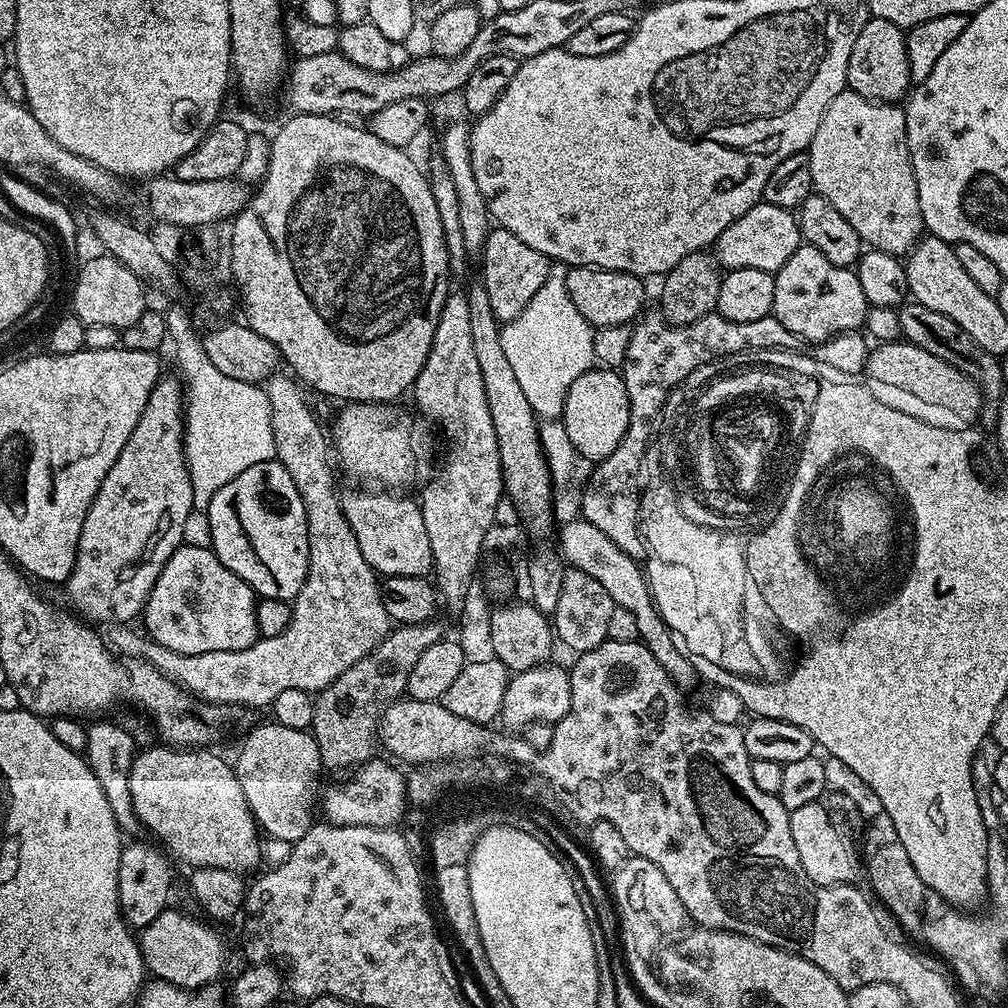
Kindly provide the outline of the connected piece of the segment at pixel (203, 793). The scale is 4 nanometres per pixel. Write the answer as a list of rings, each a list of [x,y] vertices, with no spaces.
[[[159,746],[135,753],[132,769],[129,770],[130,793],[134,812],[139,823],[148,827],[155,839],[177,861],[193,868],[221,868],[241,874],[248,871],[260,860],[260,838],[262,832],[252,816],[241,783],[236,777],[235,767],[208,748],[174,748]]]

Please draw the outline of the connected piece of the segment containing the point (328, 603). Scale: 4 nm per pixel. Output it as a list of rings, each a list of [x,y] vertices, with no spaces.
[[[273,374],[266,381],[274,426],[275,459],[279,460],[282,466],[286,466],[286,474],[294,478],[294,490],[298,490],[302,506],[306,510],[308,531],[308,573],[302,590],[296,595],[296,599],[291,601],[290,626],[286,626],[282,634],[256,639],[246,650],[214,650],[206,654],[185,656],[166,650],[166,646],[155,644],[143,631],[135,632],[132,626],[112,626],[107,629],[107,643],[121,657],[145,660],[147,664],[153,664],[163,676],[170,677],[185,692],[197,696],[207,704],[234,704],[246,710],[248,707],[267,709],[274,702],[274,698],[278,698],[278,694],[283,694],[286,690],[306,690],[315,694],[330,686],[330,682],[334,682],[338,674],[350,670],[354,662],[370,654],[370,650],[380,645],[390,631],[386,606],[382,606],[380,597],[378,573],[370,566],[370,562],[366,562],[366,558],[362,558],[362,550],[358,550],[358,540],[354,538],[354,530],[350,530],[346,514],[342,514],[340,492],[338,487],[336,488],[336,476],[332,473],[334,460],[330,455],[330,440],[326,435],[326,428],[316,421],[311,406],[304,401],[304,396],[300,393],[297,381],[291,375],[280,375]]]

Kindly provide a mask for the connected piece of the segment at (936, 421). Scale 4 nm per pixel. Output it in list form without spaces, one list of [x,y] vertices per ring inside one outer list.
[[[907,342],[891,344],[877,343],[869,351],[866,376],[877,380],[877,385],[888,390],[897,388],[916,399],[914,412],[924,419],[930,428],[946,430],[962,430],[971,428],[981,419],[984,397],[980,388],[962,370],[950,366],[950,362],[942,362],[942,358],[934,358],[930,350],[922,350]]]

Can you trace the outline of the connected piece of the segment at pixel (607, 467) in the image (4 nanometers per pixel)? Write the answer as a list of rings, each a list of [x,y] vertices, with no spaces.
[[[645,311],[635,321],[632,333],[630,334],[630,346],[626,346],[626,358],[622,375],[626,382],[626,394],[630,398],[630,422],[624,435],[624,440],[618,442],[618,450],[610,454],[604,460],[595,465],[592,477],[588,480],[584,492],[579,493],[581,502],[580,516],[590,526],[598,526],[618,550],[635,557],[641,557],[644,552],[644,539],[640,537],[640,494],[642,491],[642,458],[647,453],[647,438],[650,432],[644,428],[647,416],[655,412],[658,407],[669,403],[670,397],[692,370],[702,366],[703,363],[710,363],[712,360],[722,359],[724,356],[736,355],[742,351],[770,350],[772,348],[799,349],[802,341],[794,334],[794,330],[786,330],[782,322],[774,315],[763,316],[755,322],[730,322],[730,318],[722,318],[719,312],[714,311],[706,314],[706,318],[698,318],[698,322],[689,324],[671,323],[663,311]]]

